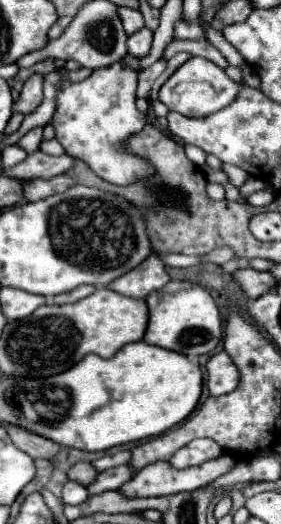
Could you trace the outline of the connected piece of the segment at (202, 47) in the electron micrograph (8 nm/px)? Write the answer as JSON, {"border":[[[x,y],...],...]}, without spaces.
{"border":[[[174,39],[172,43],[168,43],[168,47],[164,49],[164,59],[170,59],[174,53],[178,53],[178,51],[188,51],[188,53],[192,53],[192,55],[200,55],[200,57],[204,57],[204,59],[210,59],[210,61],[214,61],[218,67],[222,67],[222,69],[226,69],[228,67],[228,63],[226,63],[226,59],[220,55],[220,51],[218,49],[214,49],[208,41],[178,41],[178,39]]]}

